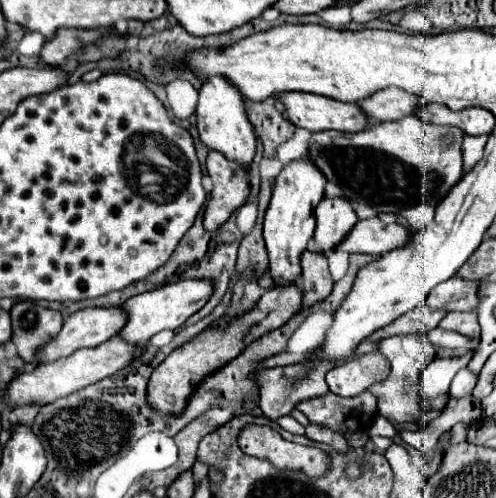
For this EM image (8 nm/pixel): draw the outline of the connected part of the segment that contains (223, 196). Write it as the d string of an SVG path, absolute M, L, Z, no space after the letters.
M216 151L208 153L206 169L214 187L204 211L204 229L216 231L240 205L246 203L250 195L250 181L246 169L236 167L236 163L224 159Z

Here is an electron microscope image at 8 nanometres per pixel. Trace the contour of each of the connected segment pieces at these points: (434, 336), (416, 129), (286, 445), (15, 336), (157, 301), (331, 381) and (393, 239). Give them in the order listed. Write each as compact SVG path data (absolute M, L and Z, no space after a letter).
M432 329L432 331L424 331L420 333L426 343L434 349L442 347L442 349L474 349L478 347L478 339L468 339L468 337L460 337L454 331L444 331L444 329Z
M418 115L372 123L358 133L316 131L310 135L308 157L322 175L336 183L346 199L398 215L418 203L440 201L462 177L462 137L458 127L428 125Z
M266 425L244 427L240 433L240 449L246 455L268 459L278 469L296 469L310 477L320 477L328 471L328 455L324 455L324 451L290 443Z
M30 301L16 303L12 315L12 343L24 363L36 367L36 351L44 347L46 339L56 337L62 327L62 315L58 311L38 307Z
M180 279L180 283L166 283L164 287L152 289L148 293L140 293L124 303L124 309L128 313L126 327L118 333L130 343L146 345L150 337L164 329L178 329L186 323L188 317L192 317L196 311L200 311L214 291L214 279Z
M382 353L358 355L352 361L336 365L326 373L326 383L340 397L356 397L370 385L384 381L390 375L390 363Z
M380 217L358 221L350 235L336 247L348 253L386 255L392 249L400 249L412 239L412 233L398 223L384 223Z

